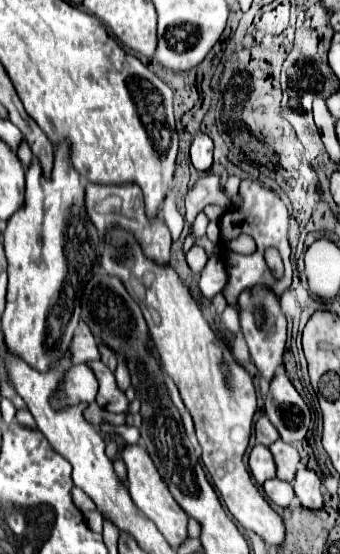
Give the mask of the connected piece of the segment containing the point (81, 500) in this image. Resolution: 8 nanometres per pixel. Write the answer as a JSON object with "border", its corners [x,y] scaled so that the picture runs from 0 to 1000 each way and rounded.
{"border":[[[218,881],[218,910],[224,910],[241,924],[282,921],[282,910],[271,910],[271,899],[259,899],[235,881]]]}

